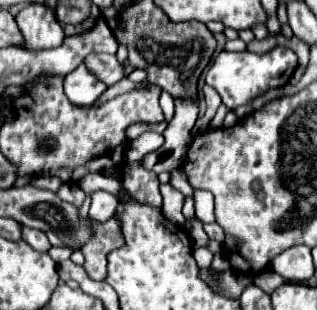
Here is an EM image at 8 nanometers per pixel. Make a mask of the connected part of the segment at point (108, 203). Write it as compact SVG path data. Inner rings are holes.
M95 191L91 195L91 209L89 209L89 217L103 223L107 221L109 217L113 217L115 209L119 205L119 199L117 195L113 193L105 193L105 191Z

